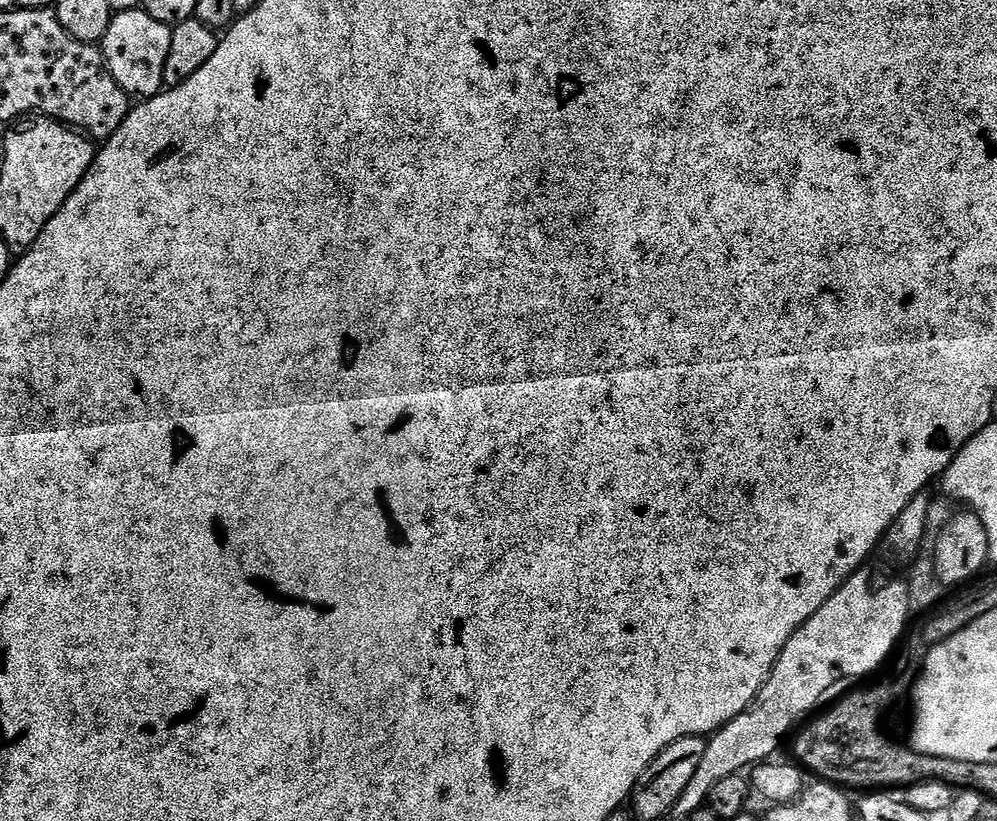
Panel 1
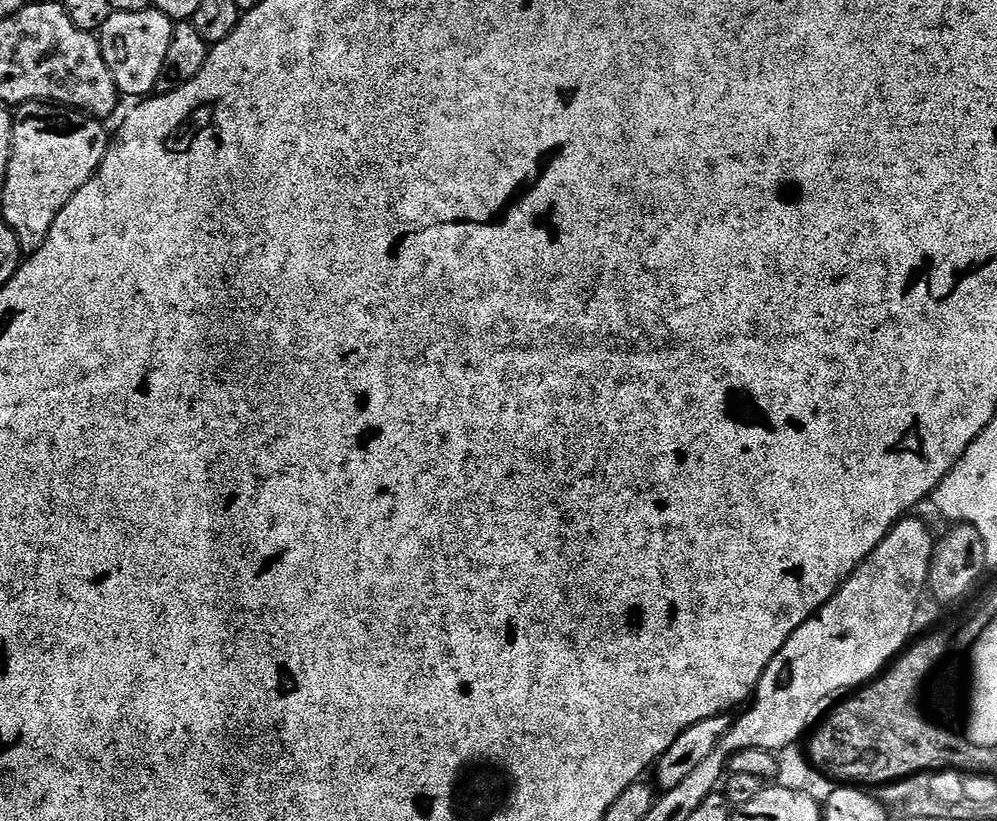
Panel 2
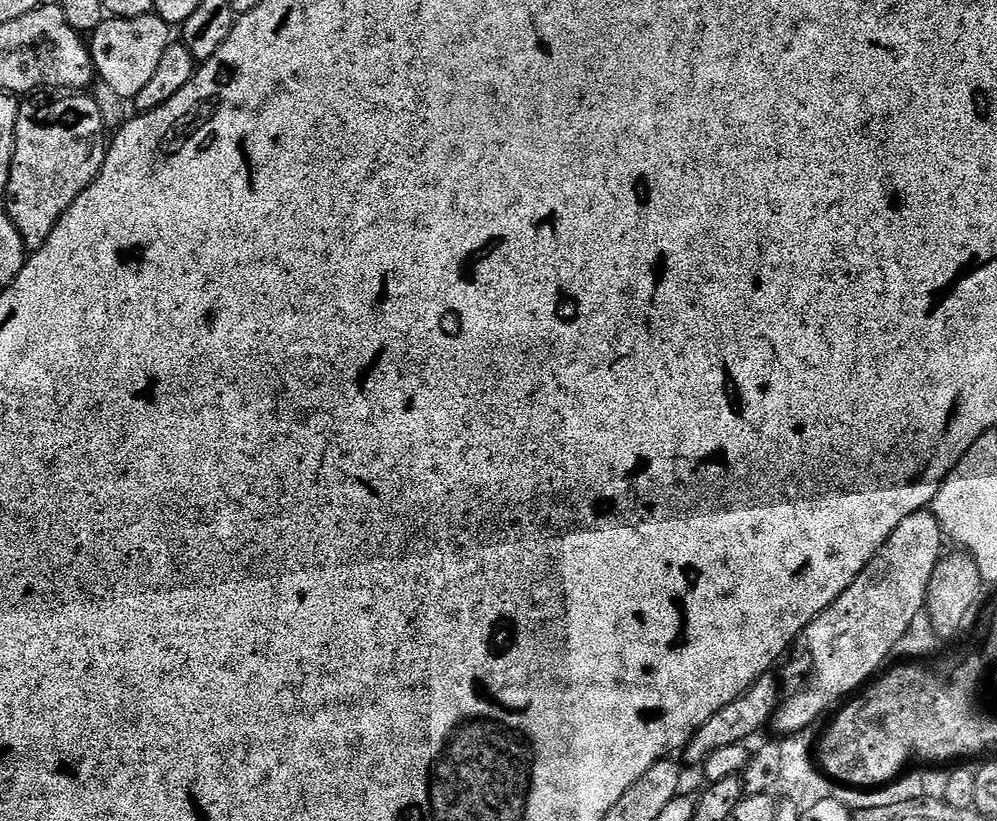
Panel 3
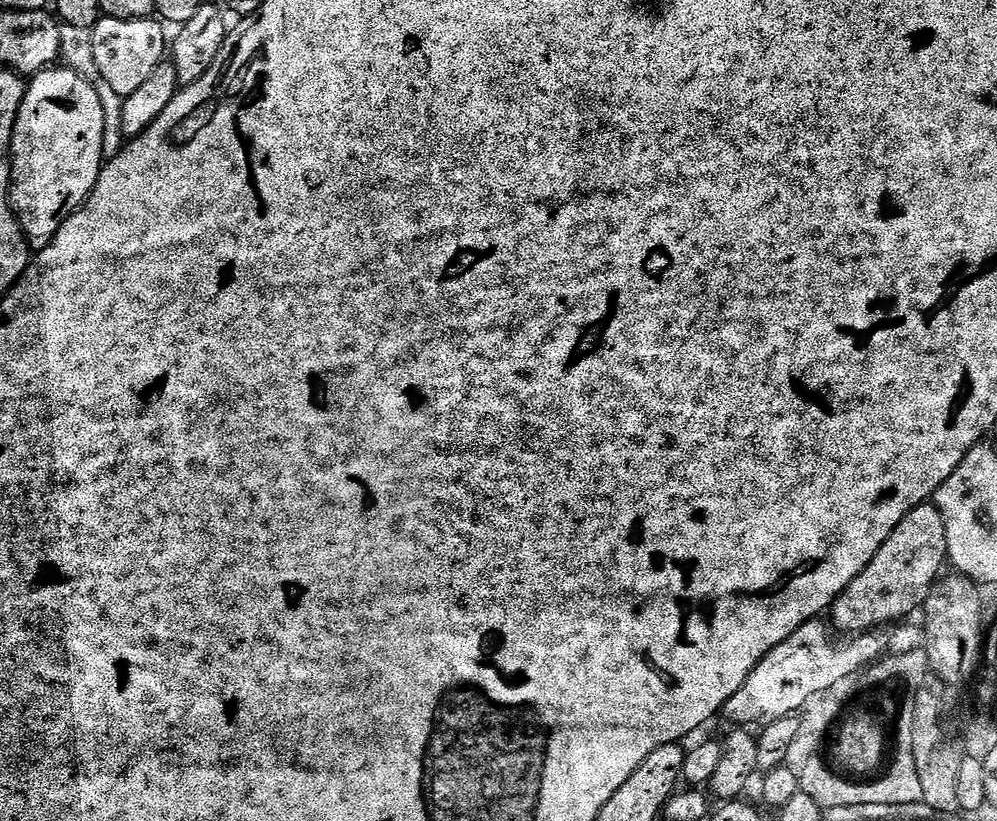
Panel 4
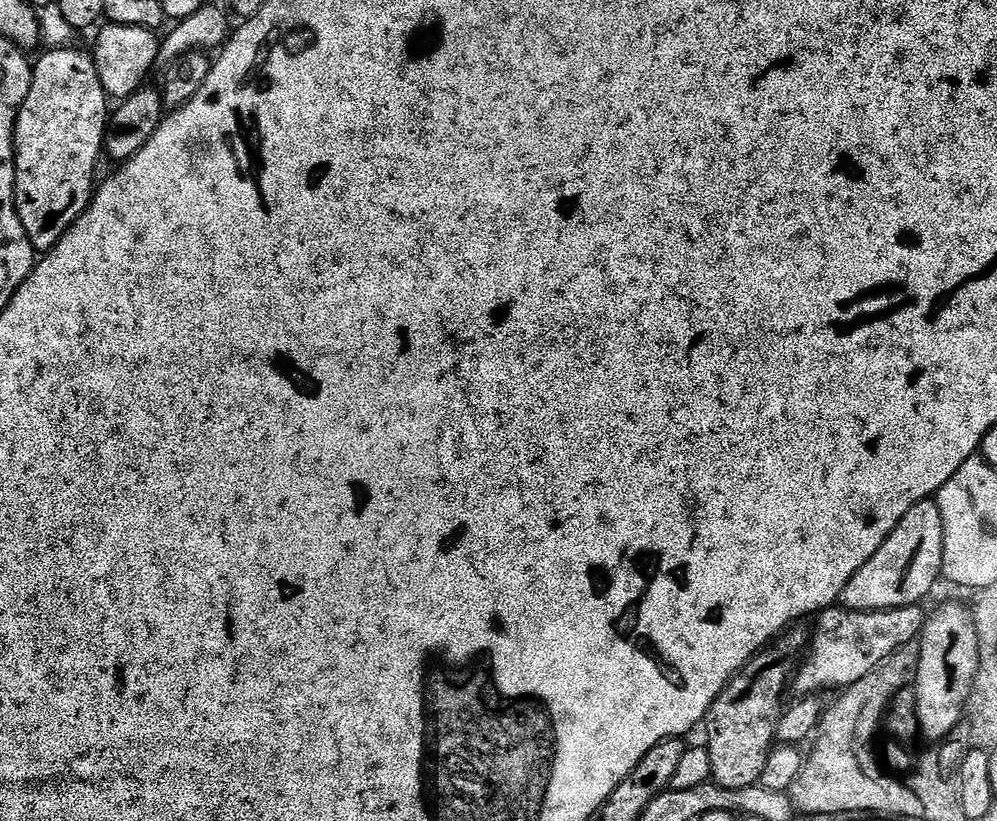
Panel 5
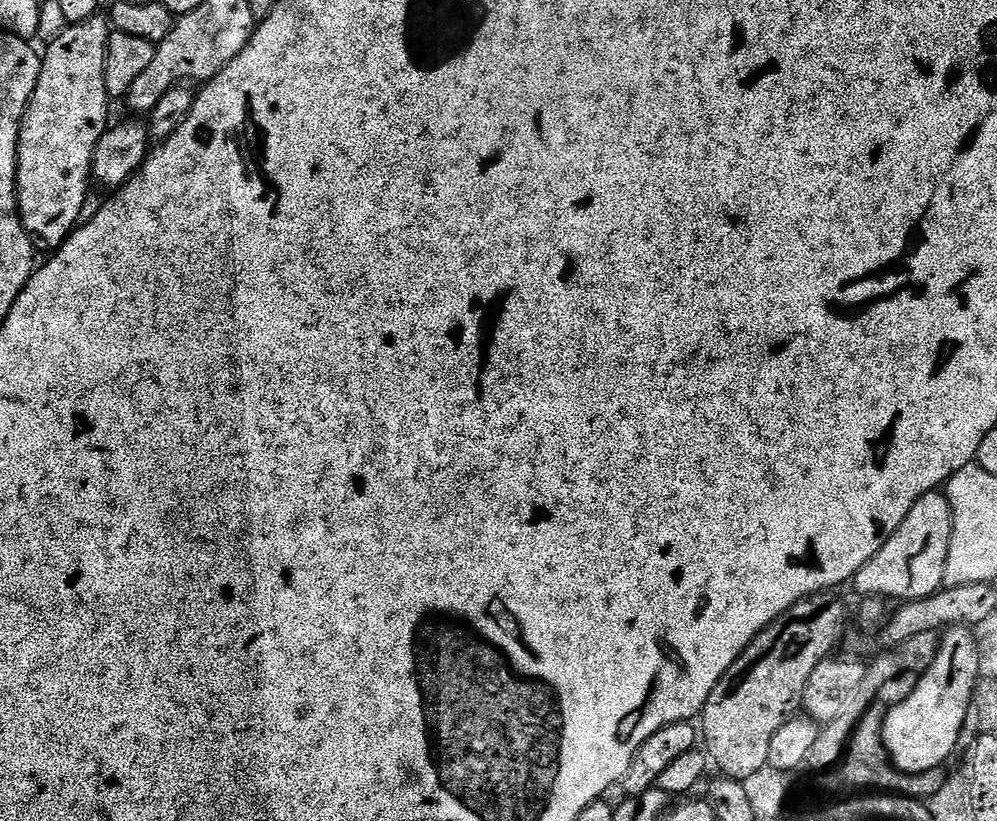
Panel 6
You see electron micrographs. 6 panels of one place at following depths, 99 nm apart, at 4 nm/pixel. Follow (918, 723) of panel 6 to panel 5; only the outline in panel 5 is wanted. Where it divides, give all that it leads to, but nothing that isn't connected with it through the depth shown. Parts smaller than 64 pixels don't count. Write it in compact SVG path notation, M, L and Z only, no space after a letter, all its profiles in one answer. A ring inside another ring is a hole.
M944 604L924 621L924 631L918 637L920 661L914 687L917 690L917 718L919 735L928 740L940 740L956 727L961 727L966 716L970 690L978 674L980 651L978 630L972 609L964 604Z

